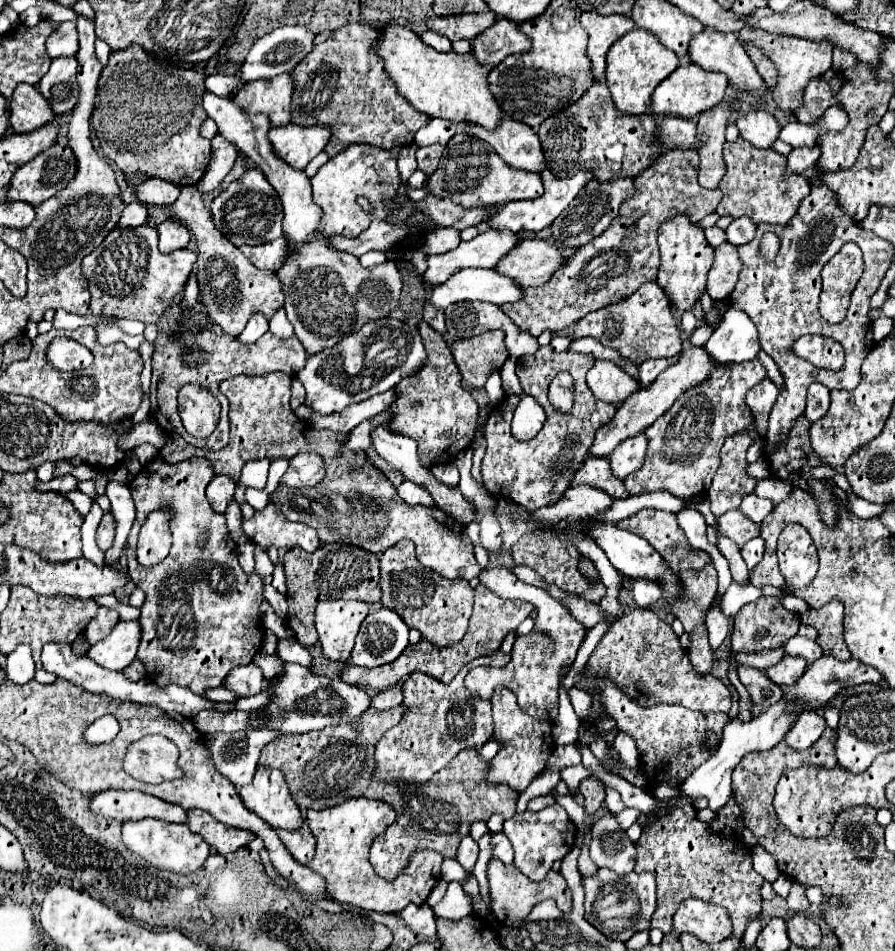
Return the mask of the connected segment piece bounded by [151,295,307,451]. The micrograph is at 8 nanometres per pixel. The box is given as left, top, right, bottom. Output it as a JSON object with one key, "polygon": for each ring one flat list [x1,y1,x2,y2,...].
{"polygon":[[201,295,189,311,183,311,183,327,185,327,185,335,177,335,177,337,165,337,161,333,157,335,155,355,153,355,153,377,151,377,151,417,163,431,179,433,183,437,183,425,177,413,177,393,187,383,205,385,205,389,217,393,217,399,221,403,219,425,209,439,185,439,185,441,205,451,219,451,229,441,229,419,227,419,229,405,225,401,225,395,219,393,219,383,235,375,265,375,271,371,281,371,295,377,305,365,307,353,295,335,291,335,289,339,281,339,271,331,261,335,251,345,241,343,237,337,223,333,223,329,217,323,213,323,207,307,201,303]]}

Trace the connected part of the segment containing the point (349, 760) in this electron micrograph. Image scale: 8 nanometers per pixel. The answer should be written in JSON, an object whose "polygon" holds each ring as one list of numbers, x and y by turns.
{"polygon":[[397,705,393,709,379,711,375,707,369,707,361,717,357,717,353,723,343,723,335,727,325,727,321,731,311,731,311,733,301,733,301,735,283,735,279,741,273,741,273,745,265,745,261,751,259,765,265,767,275,767,285,773,285,781,291,789,291,797,301,809,327,809,337,803,343,803,351,797,365,797,365,799,377,799,393,805,397,813,397,821,387,829,385,835,377,837,371,849,371,865,375,871,387,879,393,881,407,865,407,859,421,849,433,849,441,853,443,857,455,857,457,855,457,845,461,843,461,837,469,833,469,827,473,821,487,821,493,813,501,813,505,819,515,815,515,803,519,795,509,787,509,785,493,785,487,781,487,771,489,771,489,761,483,761,477,753,477,749,463,749,449,761,445,769,435,773,429,781,425,783,393,783,393,781,377,781,373,777,375,771,375,745,377,741,392,727,397,725,403,719,405,707]]}

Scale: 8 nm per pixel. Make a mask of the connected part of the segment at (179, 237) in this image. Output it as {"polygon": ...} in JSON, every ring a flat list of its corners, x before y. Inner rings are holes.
{"polygon":[[165,219,157,225,159,231,159,249,161,253,171,253,173,249,185,249,189,245,191,233,177,219]]}

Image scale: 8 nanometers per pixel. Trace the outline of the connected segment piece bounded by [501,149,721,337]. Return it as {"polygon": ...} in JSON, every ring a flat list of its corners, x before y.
{"polygon":[[675,149,665,153,665,157,659,157,649,169,635,177,633,197,623,201,619,215,597,239,579,247,579,251,567,259,565,269,559,269,553,275,553,281,547,281,541,287,527,287,521,301,503,305,501,309,519,329,539,337,547,329,567,329,587,313,629,297,643,283,657,281,659,225,679,213,685,213,693,223,699,223,705,215,713,213,721,201,721,189,701,187,697,171,699,155,695,149]]}

